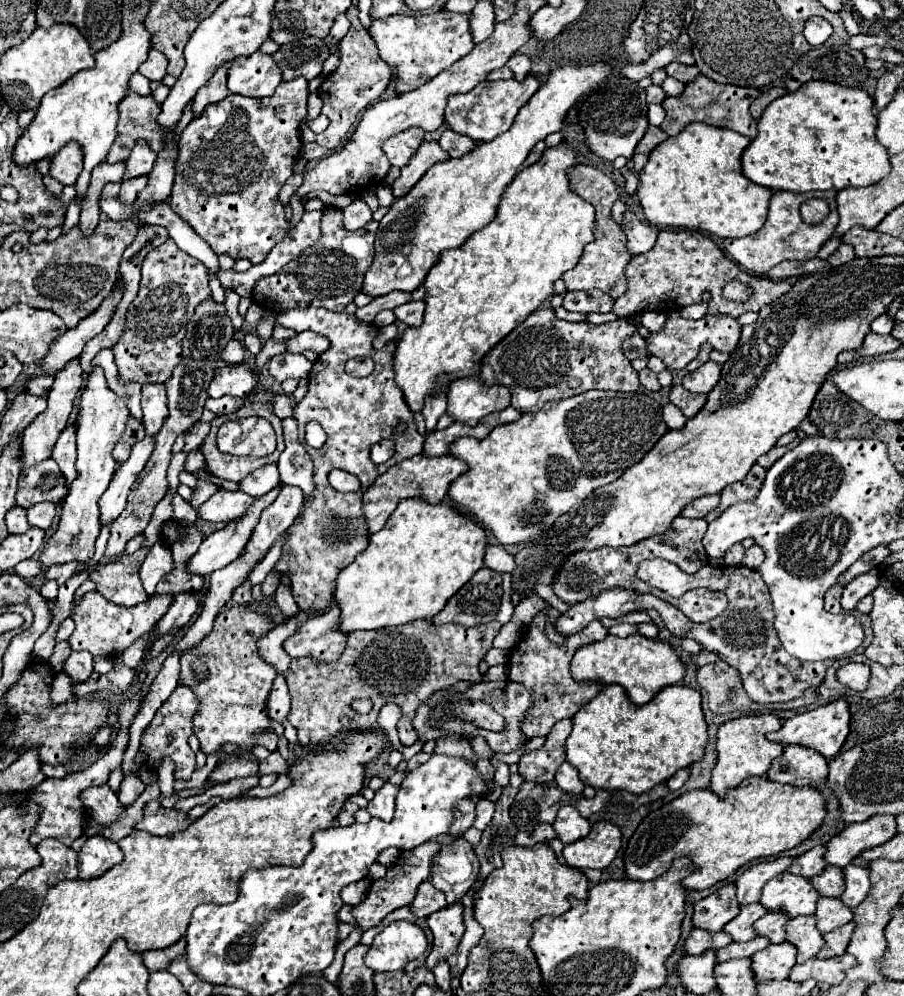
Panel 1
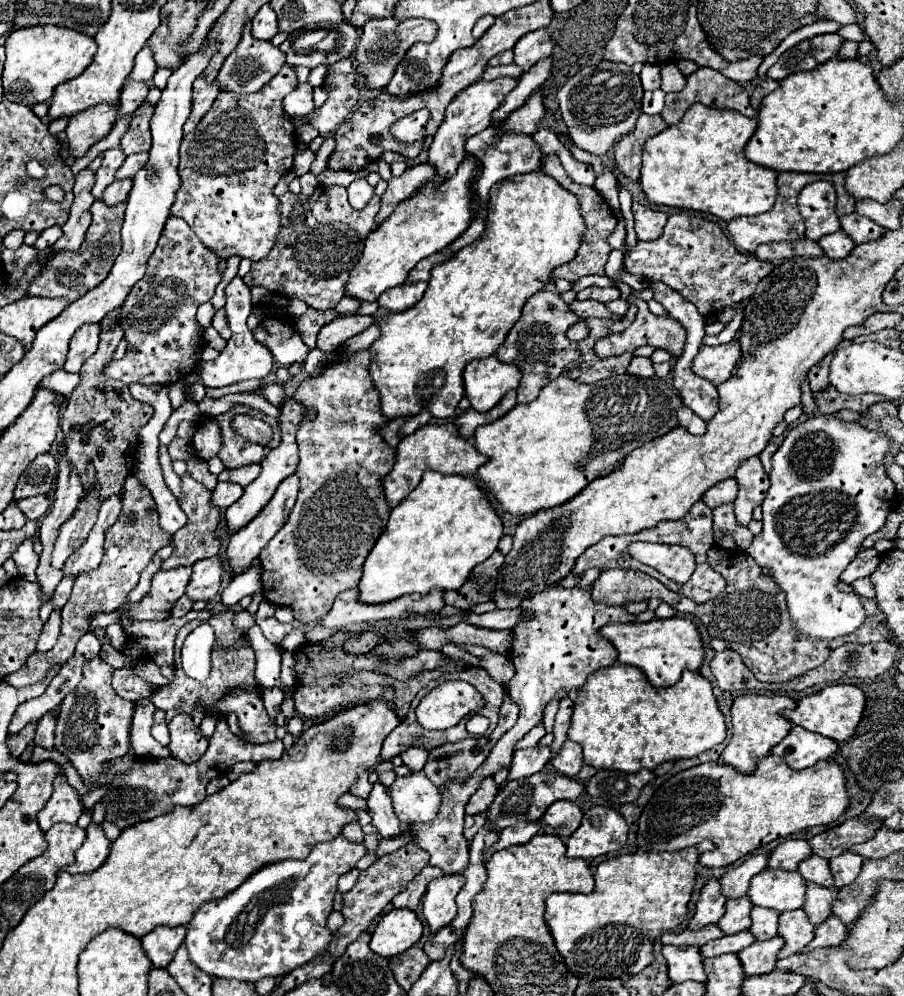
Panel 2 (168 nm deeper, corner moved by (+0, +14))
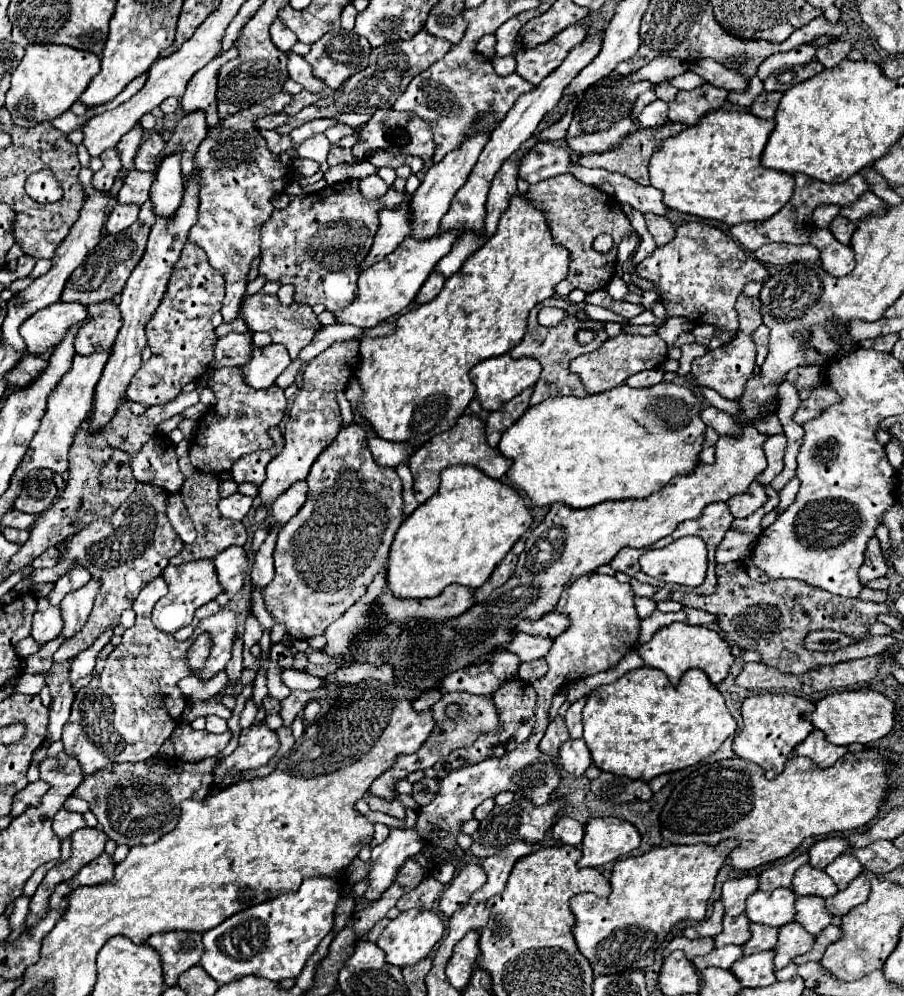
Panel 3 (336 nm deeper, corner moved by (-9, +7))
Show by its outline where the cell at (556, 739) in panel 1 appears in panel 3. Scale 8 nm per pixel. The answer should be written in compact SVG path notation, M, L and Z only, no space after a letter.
M586 697L578 699L572 703L572 707L566 711L564 719L566 719L566 727L570 731L570 737L582 737L582 707L586 705Z

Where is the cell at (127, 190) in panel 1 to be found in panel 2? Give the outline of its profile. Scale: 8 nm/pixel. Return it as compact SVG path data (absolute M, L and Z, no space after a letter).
M125 178L125 180L115 180L113 184L107 186L107 190L103 192L103 200L113 206L113 204L119 204L119 202L125 202L127 196L129 196L129 190L133 186L133 180L131 178Z

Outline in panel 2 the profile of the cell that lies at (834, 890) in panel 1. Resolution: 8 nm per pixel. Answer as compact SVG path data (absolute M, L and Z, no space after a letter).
M811 856L807 860L803 860L797 868L797 872L807 880L807 882L815 882L819 886L831 888L833 886L833 874L829 872L829 860L821 858L821 856Z

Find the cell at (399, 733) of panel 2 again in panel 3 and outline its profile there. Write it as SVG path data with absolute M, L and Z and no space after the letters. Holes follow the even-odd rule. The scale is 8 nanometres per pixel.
M446 693L442 695L442 699L432 707L434 711L434 719L438 721L438 727L434 729L434 733L430 735L430 739L412 755L402 755L396 759L394 767L390 771L386 771L382 777L378 777L372 787L370 787L370 795L382 799L382 801L394 801L398 791L396 791L396 783L400 779L406 779L412 771L424 771L428 767L432 767L440 757L446 757L450 755L454 749L460 749L460 747L468 747L470 743L476 741L476 737L480 733L498 733L498 727L500 727L500 721L498 721L498 711L492 703L492 697L490 695L470 695L470 693ZM450 703L458 703L460 707L460 715L456 719L450 719L446 717L446 707Z

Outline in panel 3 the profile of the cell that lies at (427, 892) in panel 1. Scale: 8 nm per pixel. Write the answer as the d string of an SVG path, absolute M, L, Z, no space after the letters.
M428 877L416 889L412 889L406 895L402 895L398 899L396 907L400 911L408 911L408 909L432 909L434 901L440 899L442 891L444 891L444 885L438 883L434 877Z

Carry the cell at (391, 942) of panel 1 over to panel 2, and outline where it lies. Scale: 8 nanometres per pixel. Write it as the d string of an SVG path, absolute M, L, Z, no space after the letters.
M393 908L379 920L369 948L383 958L393 958L419 942L421 936L423 924L419 916L409 908Z

